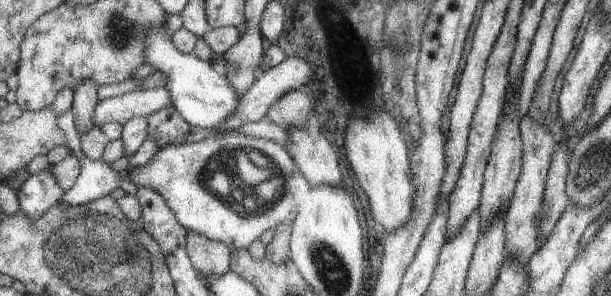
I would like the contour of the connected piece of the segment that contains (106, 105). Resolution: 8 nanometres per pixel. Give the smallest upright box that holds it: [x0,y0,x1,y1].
[93,86,172,127]

